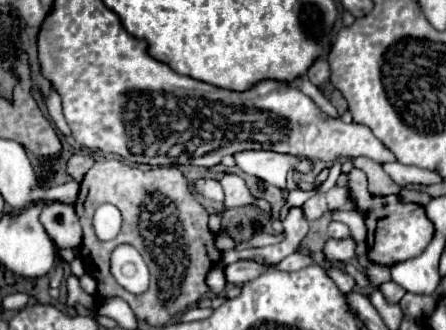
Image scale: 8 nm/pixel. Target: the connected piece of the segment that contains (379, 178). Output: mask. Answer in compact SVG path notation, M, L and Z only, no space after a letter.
M355 157L355 159L353 159L353 165L359 167L359 169L363 169L363 171L367 173L367 177L369 177L369 191L371 191L371 193L375 193L375 195L397 193L397 195L399 195L399 189L397 189L393 183L389 183L391 179L389 179L389 175L383 171L381 165L377 165L377 163L373 163L371 159L365 159L365 157Z

